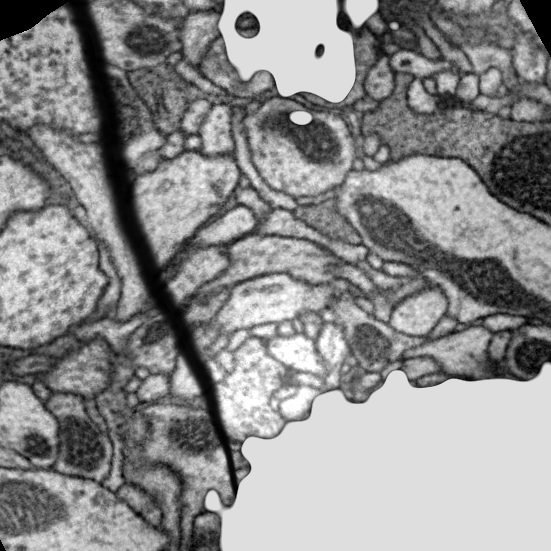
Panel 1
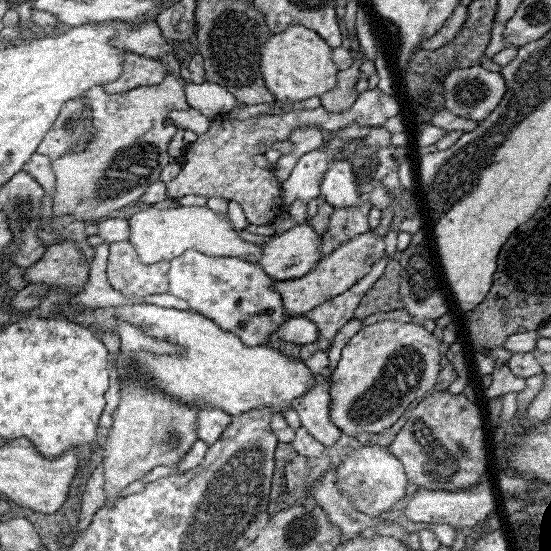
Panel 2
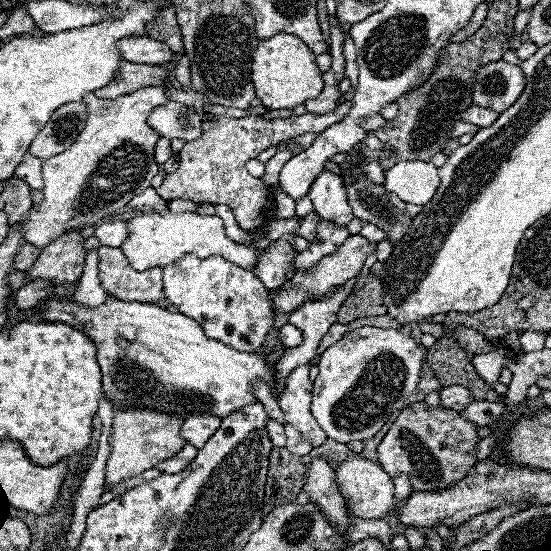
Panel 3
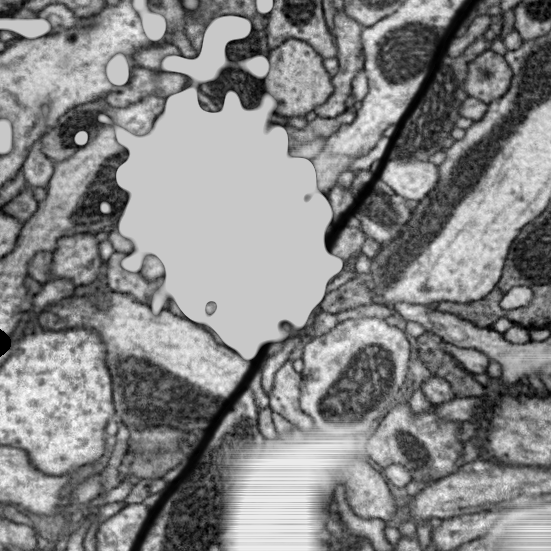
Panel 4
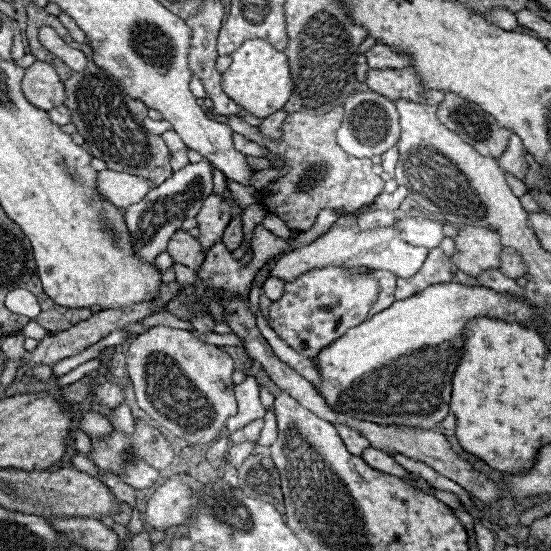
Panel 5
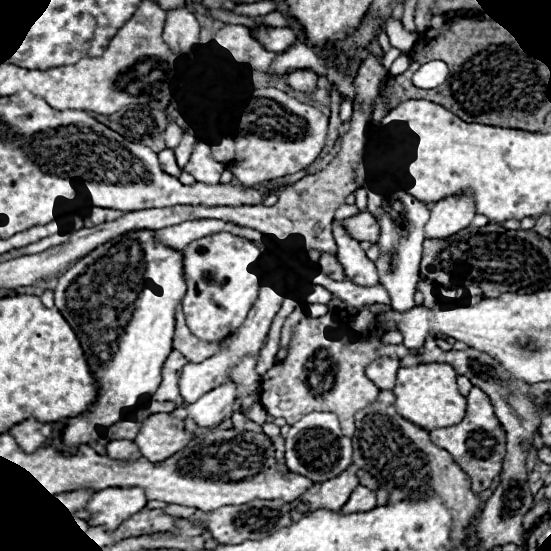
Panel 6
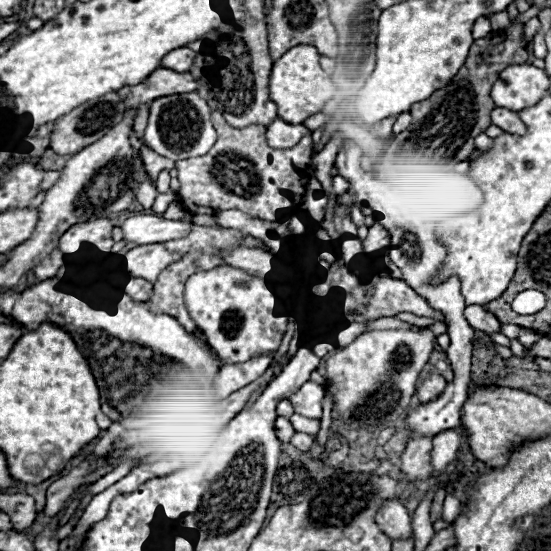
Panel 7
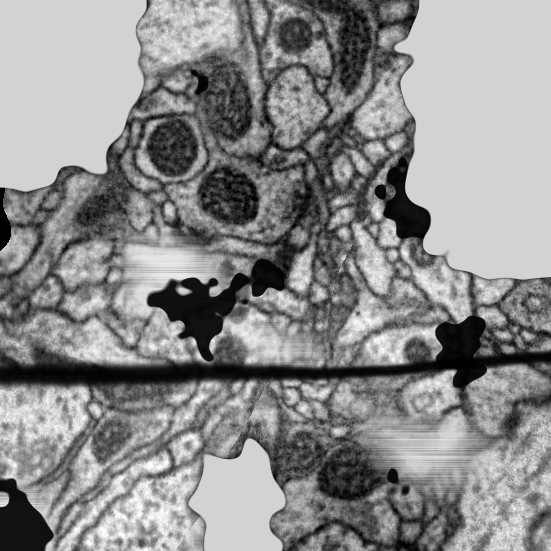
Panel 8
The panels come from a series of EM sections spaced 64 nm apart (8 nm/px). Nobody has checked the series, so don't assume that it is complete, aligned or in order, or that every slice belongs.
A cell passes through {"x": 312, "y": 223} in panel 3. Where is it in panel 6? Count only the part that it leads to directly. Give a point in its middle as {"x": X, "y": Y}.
{"x": 330, "y": 266}

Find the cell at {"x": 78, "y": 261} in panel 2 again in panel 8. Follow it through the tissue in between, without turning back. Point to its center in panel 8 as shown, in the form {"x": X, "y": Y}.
{"x": 91, "y": 261}

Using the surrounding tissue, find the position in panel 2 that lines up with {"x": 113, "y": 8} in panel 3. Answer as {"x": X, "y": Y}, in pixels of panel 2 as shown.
{"x": 130, "y": 3}

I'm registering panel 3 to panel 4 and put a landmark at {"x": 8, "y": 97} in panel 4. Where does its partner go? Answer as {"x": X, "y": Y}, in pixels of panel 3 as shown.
{"x": 4, "y": 95}

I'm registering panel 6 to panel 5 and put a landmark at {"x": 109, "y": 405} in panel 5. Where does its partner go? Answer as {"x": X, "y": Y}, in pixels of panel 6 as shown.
{"x": 295, "y": 66}

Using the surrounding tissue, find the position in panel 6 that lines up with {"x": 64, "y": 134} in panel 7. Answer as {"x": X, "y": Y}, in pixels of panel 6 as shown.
{"x": 230, "y": 526}

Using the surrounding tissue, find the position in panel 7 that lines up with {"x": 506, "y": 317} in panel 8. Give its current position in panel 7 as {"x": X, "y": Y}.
{"x": 497, "y": 316}

